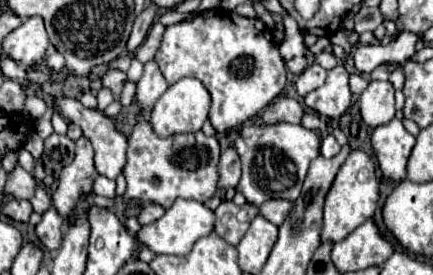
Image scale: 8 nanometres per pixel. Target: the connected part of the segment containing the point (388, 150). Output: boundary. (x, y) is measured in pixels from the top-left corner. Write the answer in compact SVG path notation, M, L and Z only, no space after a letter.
M393 119L387 125L381 125L373 131L371 147L383 177L393 181L405 179L407 175L405 167L413 145L415 145L415 137L405 131L399 119Z

